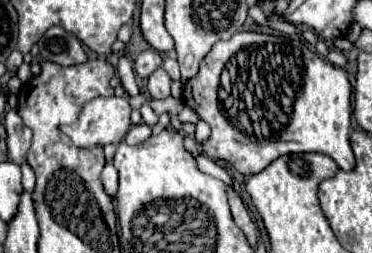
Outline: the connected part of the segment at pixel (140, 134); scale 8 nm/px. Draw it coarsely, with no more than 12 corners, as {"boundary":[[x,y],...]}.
{"boundary":[[146,123],[130,127],[128,145],[138,145],[152,135]]}

